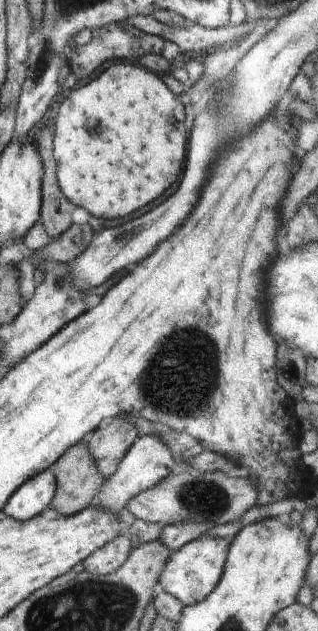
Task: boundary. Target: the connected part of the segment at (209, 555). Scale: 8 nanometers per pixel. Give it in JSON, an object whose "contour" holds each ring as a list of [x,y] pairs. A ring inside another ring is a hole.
{"contour":[[[202,537],[192,540],[190,543],[172,552],[172,557],[166,562],[159,579],[159,590],[164,590],[176,597],[184,606],[194,605],[204,601],[209,593],[212,593],[218,583],[226,557],[228,557],[228,547],[230,547],[230,538],[220,537]]]}

